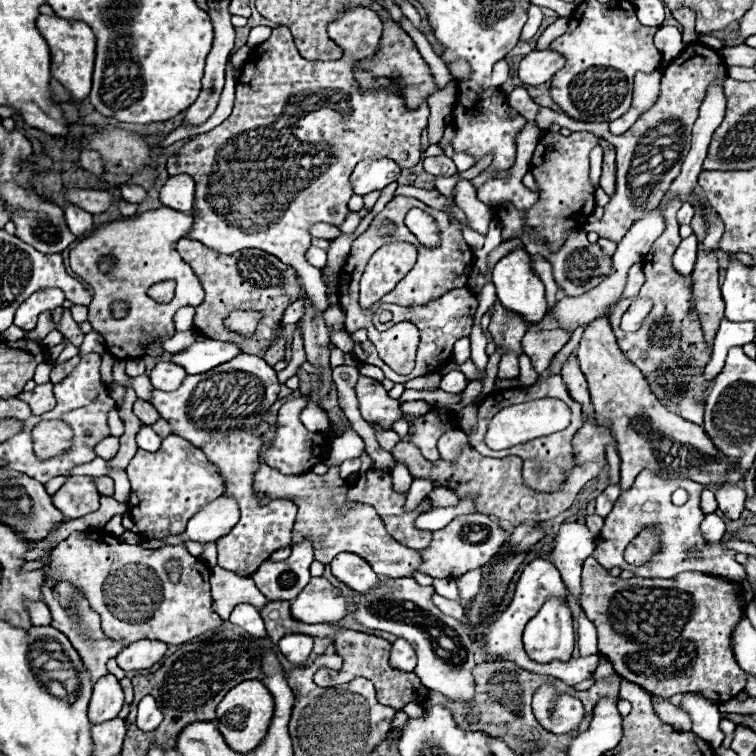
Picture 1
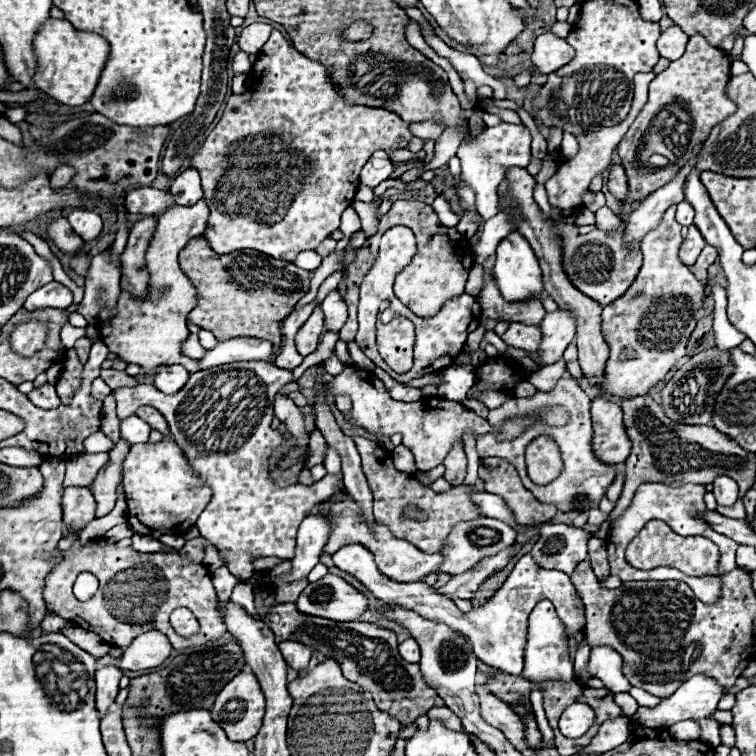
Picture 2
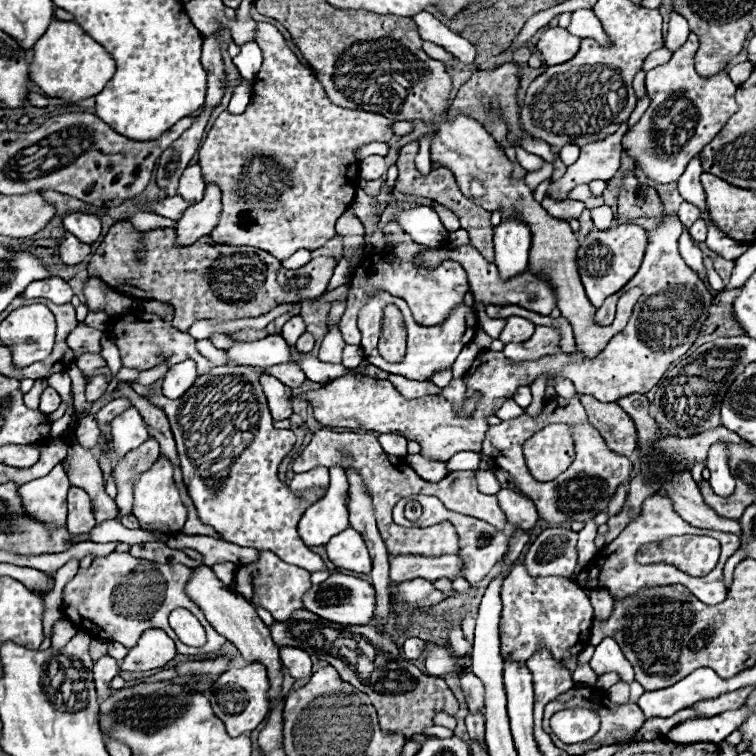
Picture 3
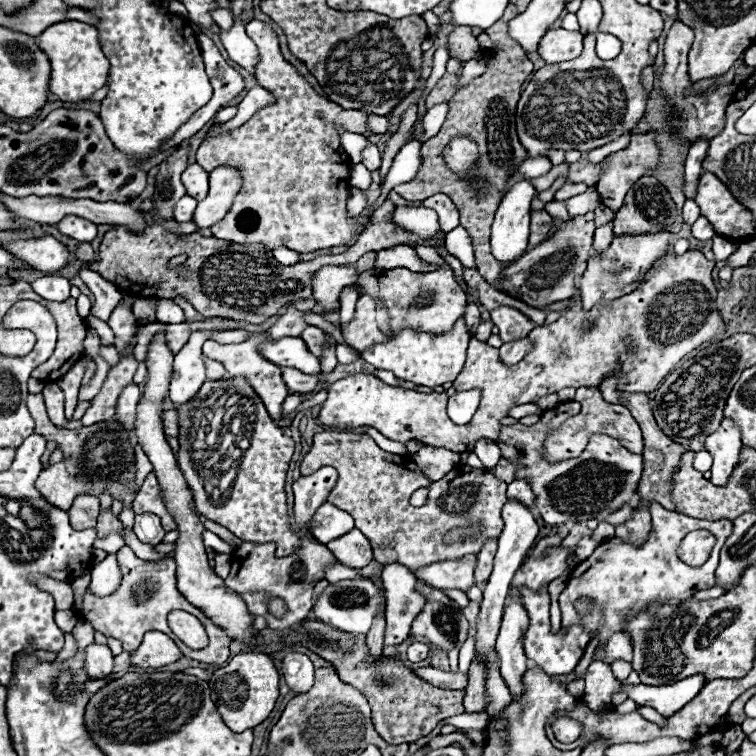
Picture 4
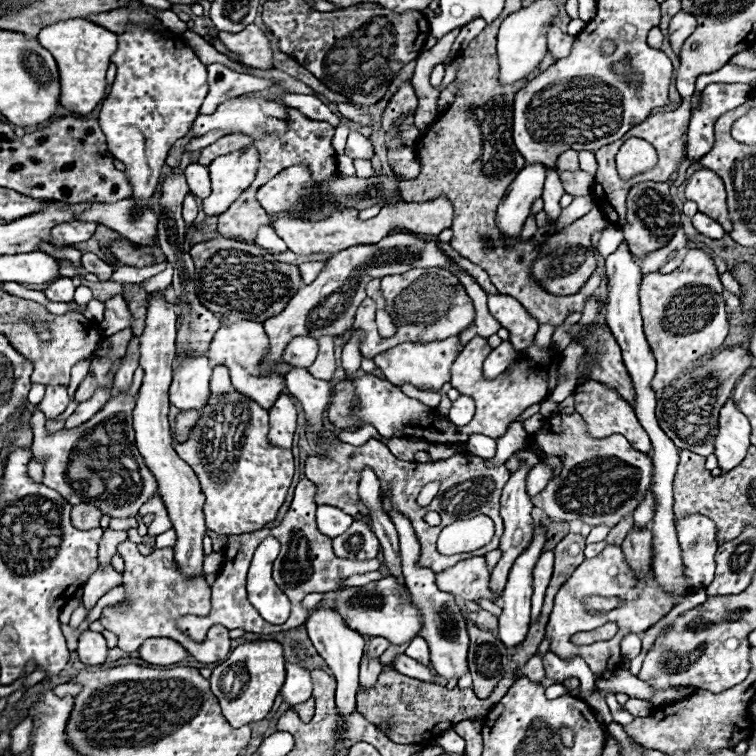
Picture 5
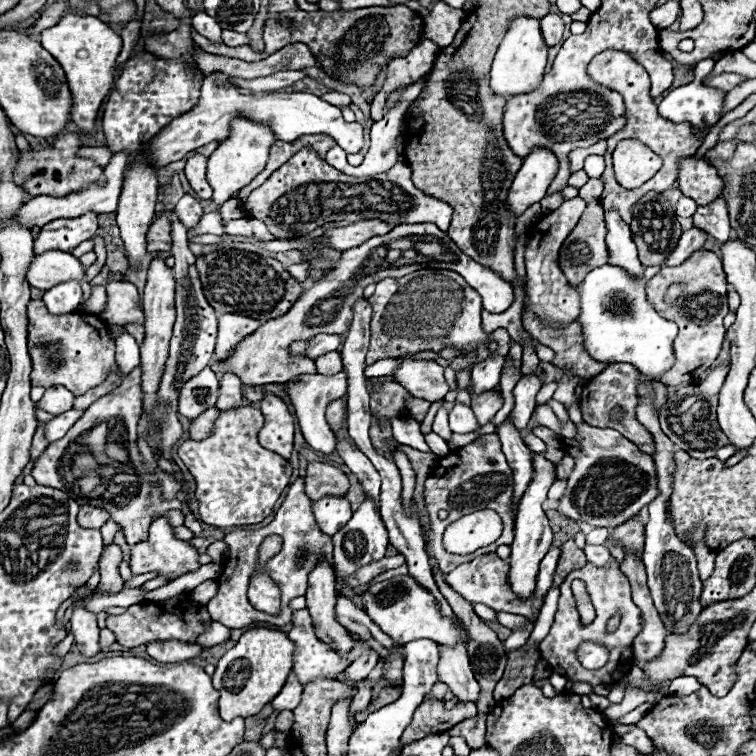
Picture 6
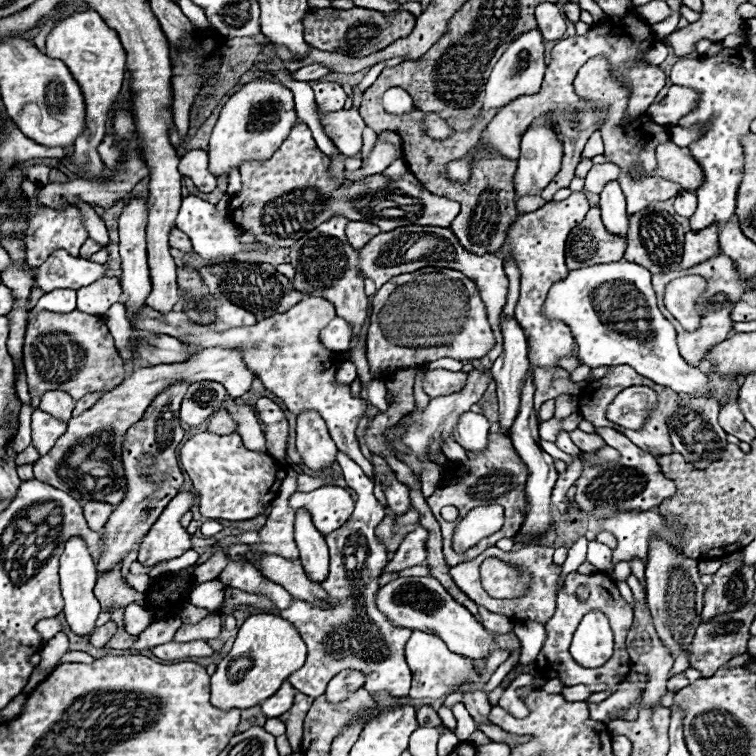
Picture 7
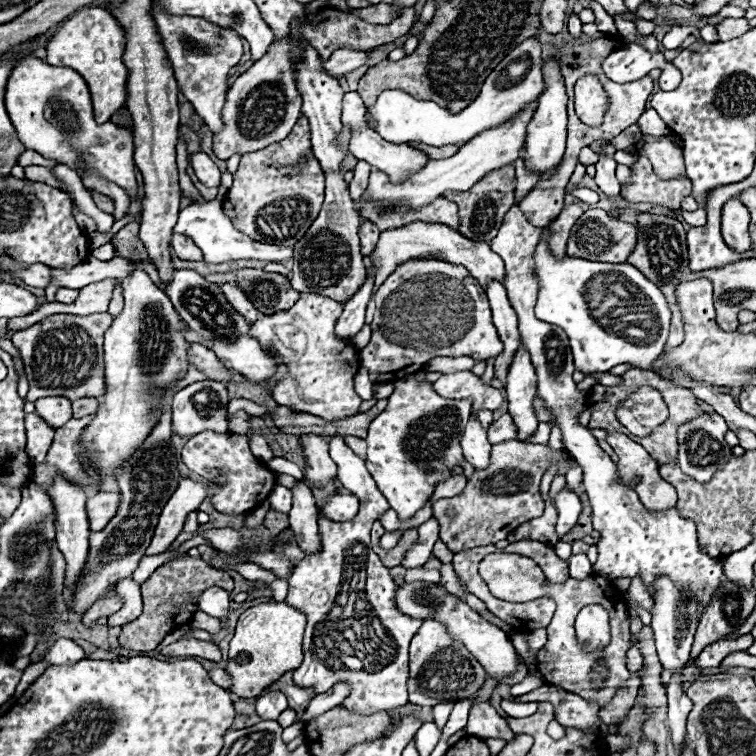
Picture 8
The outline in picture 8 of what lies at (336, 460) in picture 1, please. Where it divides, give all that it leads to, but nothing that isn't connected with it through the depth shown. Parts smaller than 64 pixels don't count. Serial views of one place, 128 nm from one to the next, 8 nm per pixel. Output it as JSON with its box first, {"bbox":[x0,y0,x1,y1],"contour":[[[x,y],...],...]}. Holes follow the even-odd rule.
{"bbox":[268,484,360,522],"contour":[[[274,484],[272,492],[268,494],[268,502],[270,502],[270,508],[272,508],[274,512],[288,514],[288,510],[292,508],[292,492],[290,492],[286,486]],[[334,494],[328,498],[326,506],[320,510],[320,514],[328,516],[334,522],[342,520],[352,520],[358,514],[360,502],[354,494]]]}

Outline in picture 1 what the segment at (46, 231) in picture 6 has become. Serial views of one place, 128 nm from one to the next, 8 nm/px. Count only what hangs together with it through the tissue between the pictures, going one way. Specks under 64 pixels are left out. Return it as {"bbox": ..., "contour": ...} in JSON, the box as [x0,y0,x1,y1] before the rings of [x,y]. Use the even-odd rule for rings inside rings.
{"bbox":[66,206,94,236],"contour":[[[68,206],[66,210],[66,222],[68,228],[76,234],[76,236],[86,236],[88,232],[94,230],[94,222],[92,222],[92,214],[88,214],[86,210],[80,210],[78,206]]]}

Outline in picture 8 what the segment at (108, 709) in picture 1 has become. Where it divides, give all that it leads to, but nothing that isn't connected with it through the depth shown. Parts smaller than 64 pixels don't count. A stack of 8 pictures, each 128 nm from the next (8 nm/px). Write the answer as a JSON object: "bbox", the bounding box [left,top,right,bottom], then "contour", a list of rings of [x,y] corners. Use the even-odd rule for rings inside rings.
{"bbox":[46,476,88,602],"contour":[[[56,476],[52,480],[52,484],[46,486],[48,496],[52,498],[54,504],[54,528],[56,528],[56,542],[60,552],[66,558],[66,588],[64,588],[64,600],[70,602],[72,600],[72,582],[76,582],[76,578],[80,576],[80,570],[84,566],[84,558],[88,554],[88,516],[86,516],[86,494],[80,486],[72,484],[68,478],[64,476]]]}

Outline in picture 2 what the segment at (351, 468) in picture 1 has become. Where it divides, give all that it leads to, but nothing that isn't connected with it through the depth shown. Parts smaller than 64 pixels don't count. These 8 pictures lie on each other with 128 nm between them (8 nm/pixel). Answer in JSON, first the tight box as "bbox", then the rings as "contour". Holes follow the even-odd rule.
{"bbox":[116,362,338,582],"contour":[[[236,362],[232,366],[216,366],[192,374],[188,384],[174,396],[162,394],[150,384],[138,384],[134,388],[116,390],[116,414],[120,420],[132,416],[140,406],[152,406],[164,414],[176,444],[180,446],[180,450],[190,462],[190,468],[212,490],[212,498],[206,504],[204,512],[200,514],[196,526],[200,528],[202,538],[210,540],[224,554],[226,566],[242,582],[246,582],[254,572],[252,558],[258,556],[278,556],[282,560],[294,558],[296,530],[300,522],[304,520],[306,512],[310,512],[314,506],[330,498],[338,482],[330,474],[312,486],[304,486],[304,484],[278,486],[270,478],[270,456],[284,444],[284,434],[270,428],[270,422],[274,418],[272,402],[276,392],[288,382],[292,382],[292,370],[278,368],[268,362]],[[230,380],[234,380],[236,384],[234,390],[222,390],[222,386]]]}

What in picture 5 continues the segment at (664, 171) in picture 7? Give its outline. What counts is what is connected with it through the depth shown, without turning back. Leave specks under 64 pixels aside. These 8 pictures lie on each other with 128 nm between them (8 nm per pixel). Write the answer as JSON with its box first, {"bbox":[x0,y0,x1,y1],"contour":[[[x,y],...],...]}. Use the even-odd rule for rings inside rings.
{"bbox":[686,170,730,232],"contour":[[[696,170],[686,180],[686,198],[698,204],[698,210],[716,218],[724,230],[730,232],[730,218],[726,210],[726,190],[722,180],[712,170]]]}

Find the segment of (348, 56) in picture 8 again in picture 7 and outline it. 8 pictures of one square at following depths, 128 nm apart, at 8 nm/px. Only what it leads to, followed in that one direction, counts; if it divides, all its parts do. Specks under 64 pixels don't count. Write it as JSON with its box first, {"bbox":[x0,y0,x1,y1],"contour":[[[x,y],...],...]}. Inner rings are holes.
{"bbox":[292,64,332,82],"contour":[[[308,64],[308,66],[300,68],[300,70],[296,70],[292,74],[292,78],[300,80],[300,82],[306,82],[306,80],[318,80],[318,78],[322,78],[322,76],[326,76],[330,72],[332,72],[332,68],[326,68],[322,64]]]}

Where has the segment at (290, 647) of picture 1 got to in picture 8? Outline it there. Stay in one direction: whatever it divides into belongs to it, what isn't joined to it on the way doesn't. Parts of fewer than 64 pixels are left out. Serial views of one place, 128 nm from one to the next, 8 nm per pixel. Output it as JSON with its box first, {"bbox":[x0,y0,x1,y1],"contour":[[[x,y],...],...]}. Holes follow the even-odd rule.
{"bbox":[256,692,288,720],"contour":[[[266,692],[256,700],[256,714],[262,720],[278,720],[278,716],[286,708],[288,708],[288,702],[282,692]]]}

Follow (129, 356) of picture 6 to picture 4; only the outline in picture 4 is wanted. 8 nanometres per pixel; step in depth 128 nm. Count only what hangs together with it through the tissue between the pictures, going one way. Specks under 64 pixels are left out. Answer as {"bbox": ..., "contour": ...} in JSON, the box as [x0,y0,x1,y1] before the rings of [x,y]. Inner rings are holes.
{"bbox":[116,382,140,432],"contour":[[[134,382],[126,384],[118,396],[116,418],[120,418],[120,422],[124,422],[124,428],[130,432],[134,430],[134,412],[136,412],[138,400],[140,400],[140,388]]]}

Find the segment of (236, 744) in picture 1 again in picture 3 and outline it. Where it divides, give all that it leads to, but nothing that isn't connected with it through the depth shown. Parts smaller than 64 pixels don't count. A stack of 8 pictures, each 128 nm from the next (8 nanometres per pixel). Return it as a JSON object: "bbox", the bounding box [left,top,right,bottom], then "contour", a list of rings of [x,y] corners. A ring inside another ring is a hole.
{"bbox":[210,662,270,736],"contour":[[[250,662],[240,668],[228,668],[210,690],[210,702],[214,714],[226,724],[230,736],[240,736],[252,732],[268,714],[270,700],[268,700],[268,676],[260,662]]]}

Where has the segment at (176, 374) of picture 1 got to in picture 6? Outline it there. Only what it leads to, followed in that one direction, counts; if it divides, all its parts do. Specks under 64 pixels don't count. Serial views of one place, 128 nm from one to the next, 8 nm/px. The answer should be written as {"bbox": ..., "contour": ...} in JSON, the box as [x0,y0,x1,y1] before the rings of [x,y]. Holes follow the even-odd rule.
{"bbox":[178,366,220,420],"contour":[[[206,366],[196,378],[188,380],[180,390],[180,404],[178,412],[190,420],[198,418],[204,410],[216,406],[220,390],[218,376]]]}

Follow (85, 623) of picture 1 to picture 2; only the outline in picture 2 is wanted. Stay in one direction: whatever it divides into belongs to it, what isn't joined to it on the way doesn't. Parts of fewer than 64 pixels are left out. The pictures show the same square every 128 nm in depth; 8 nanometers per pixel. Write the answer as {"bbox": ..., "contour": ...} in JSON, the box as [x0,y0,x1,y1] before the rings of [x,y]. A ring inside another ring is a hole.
{"bbox":[62,622,112,658],"contour":[[[68,622],[62,632],[64,632],[72,642],[76,642],[82,650],[88,650],[88,654],[92,654],[94,658],[100,658],[100,656],[108,654],[108,650],[112,648],[112,646],[110,646],[108,642],[104,642],[98,634],[92,634],[92,632],[88,632],[88,630],[84,630],[84,628],[72,624],[72,622]]]}

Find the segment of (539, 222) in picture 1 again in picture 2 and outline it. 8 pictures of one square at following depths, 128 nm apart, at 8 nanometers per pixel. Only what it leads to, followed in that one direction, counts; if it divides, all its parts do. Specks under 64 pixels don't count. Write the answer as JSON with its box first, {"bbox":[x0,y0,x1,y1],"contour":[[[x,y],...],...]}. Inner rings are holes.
{"bbox":[544,72,654,210],"contour":[[[638,72],[634,76],[634,102],[632,102],[632,110],[628,112],[624,122],[620,122],[608,130],[594,130],[592,134],[584,134],[584,138],[578,138],[578,146],[580,146],[578,154],[572,160],[558,160],[556,174],[544,184],[552,206],[560,206],[566,210],[582,206],[582,194],[588,190],[592,178],[598,174],[608,174],[608,170],[612,166],[612,152],[616,150],[616,144],[620,142],[620,138],[628,132],[630,124],[636,120],[636,114],[640,114],[640,110],[644,108],[644,104],[648,100],[648,82],[652,82],[652,78],[654,78],[652,72]]]}

